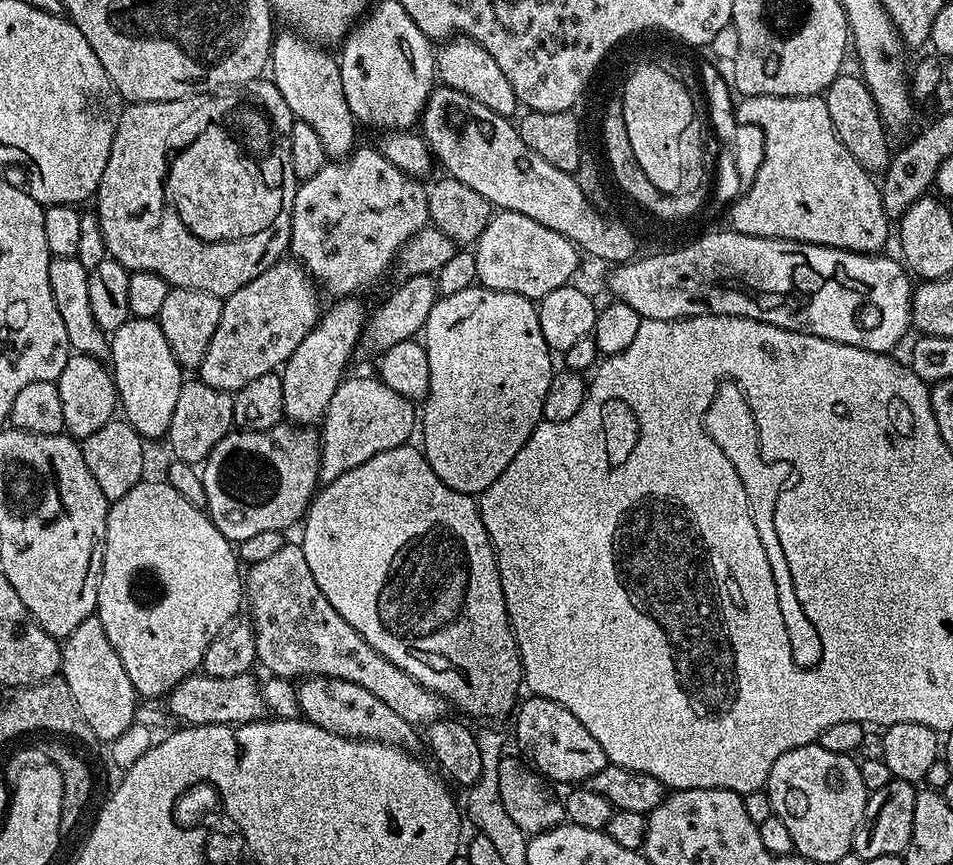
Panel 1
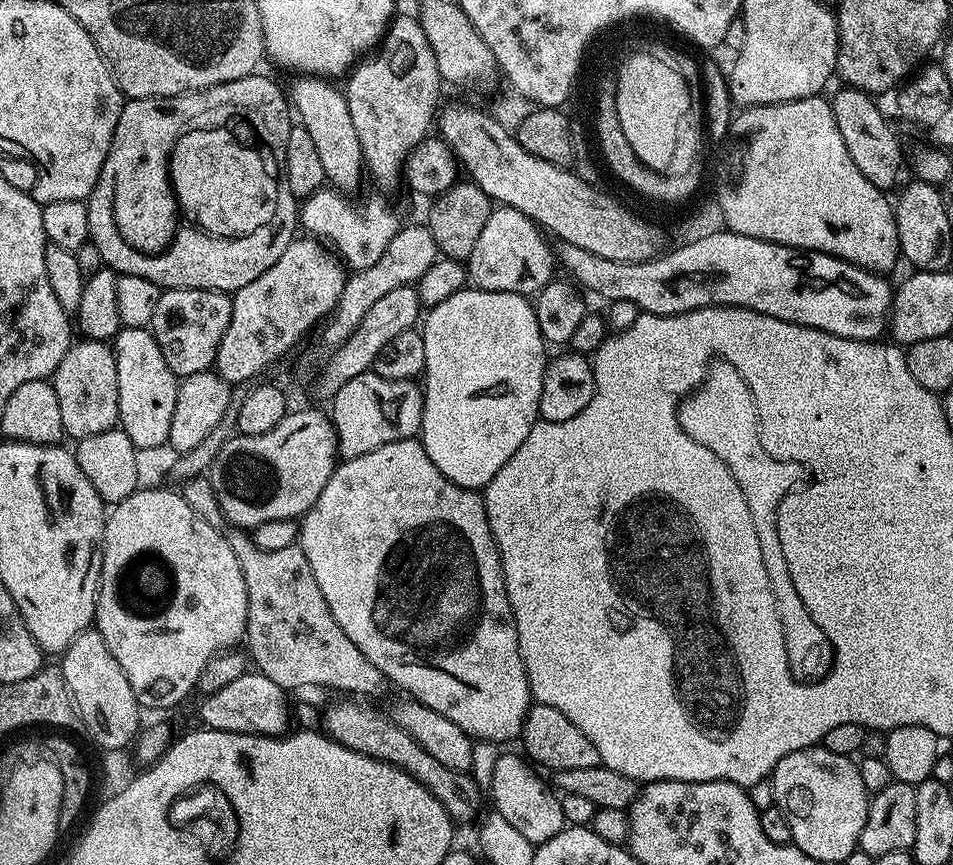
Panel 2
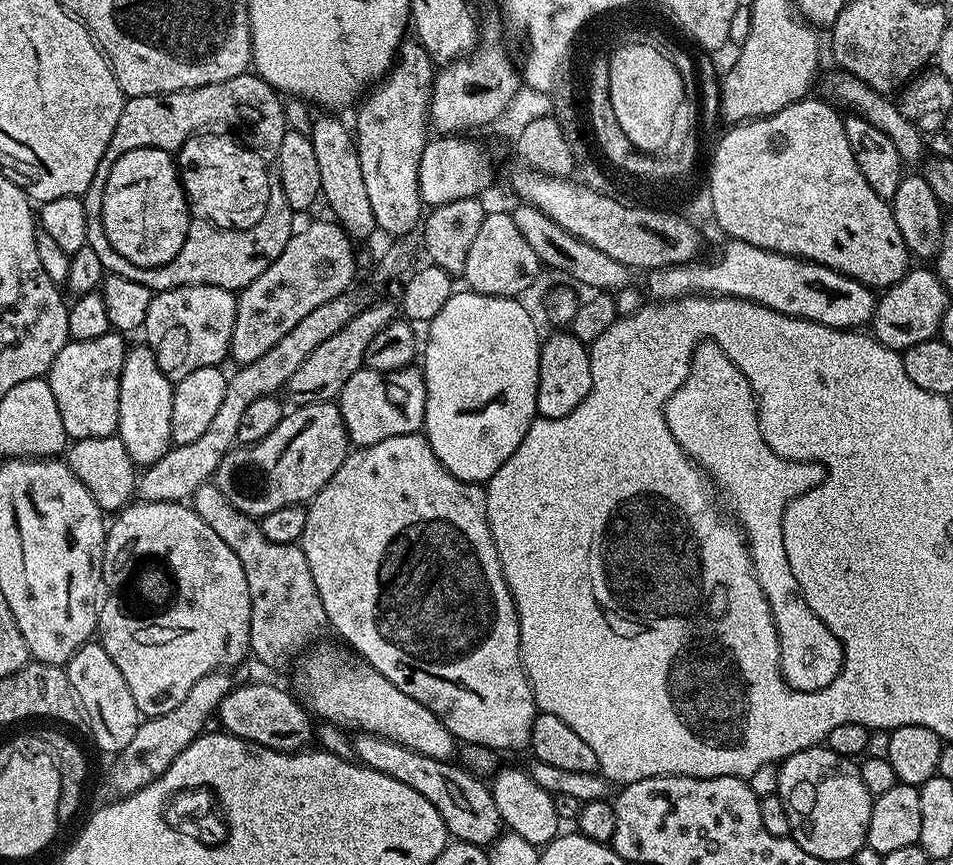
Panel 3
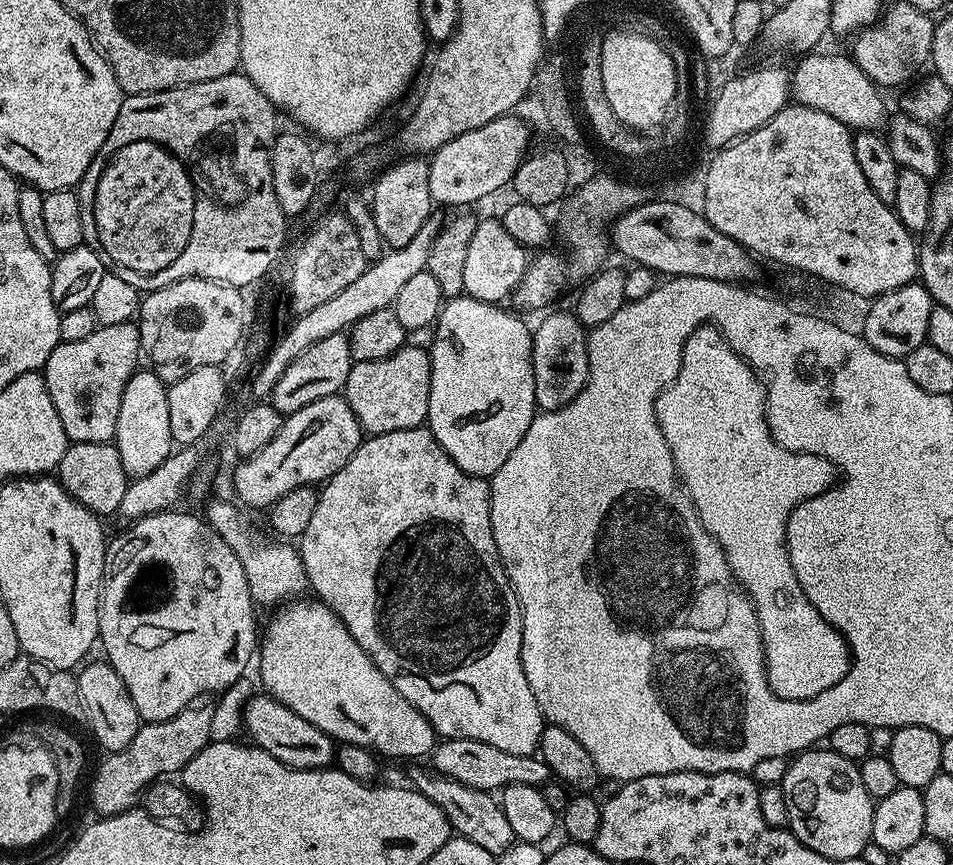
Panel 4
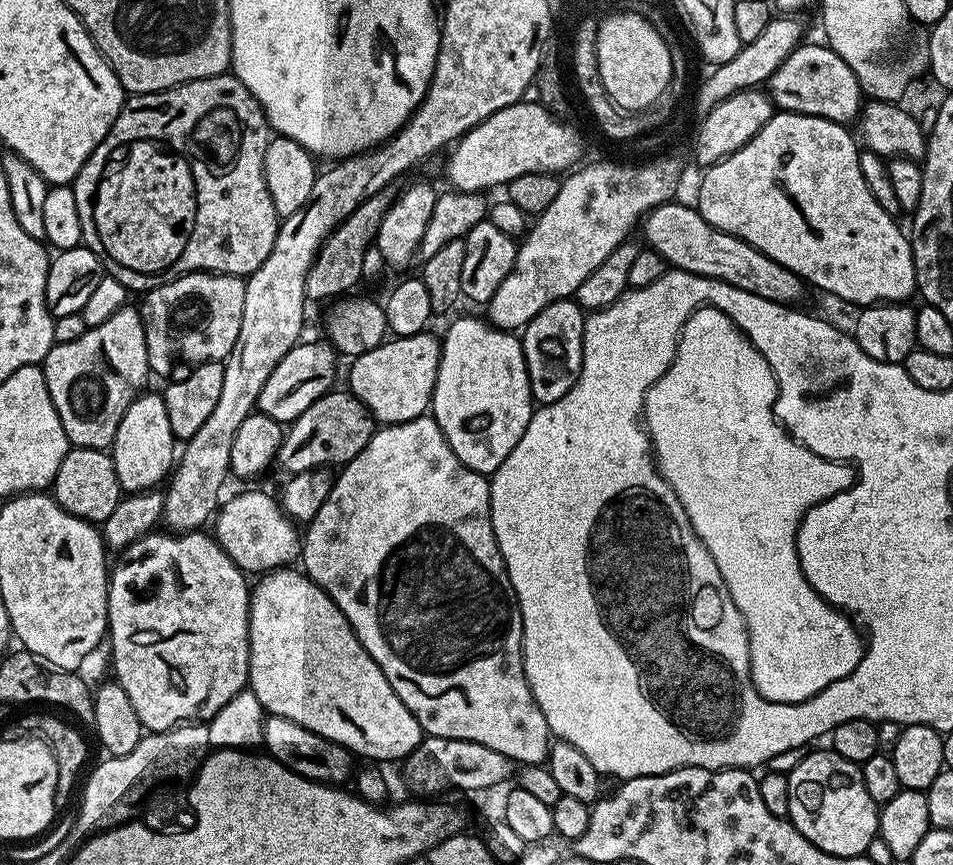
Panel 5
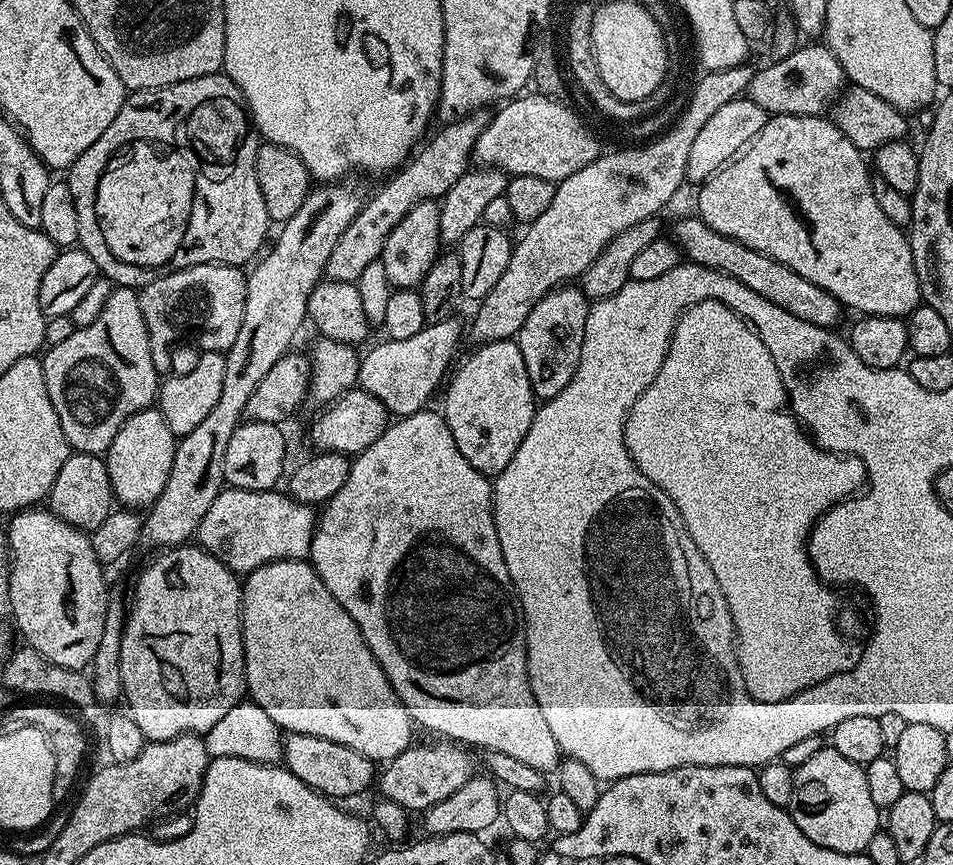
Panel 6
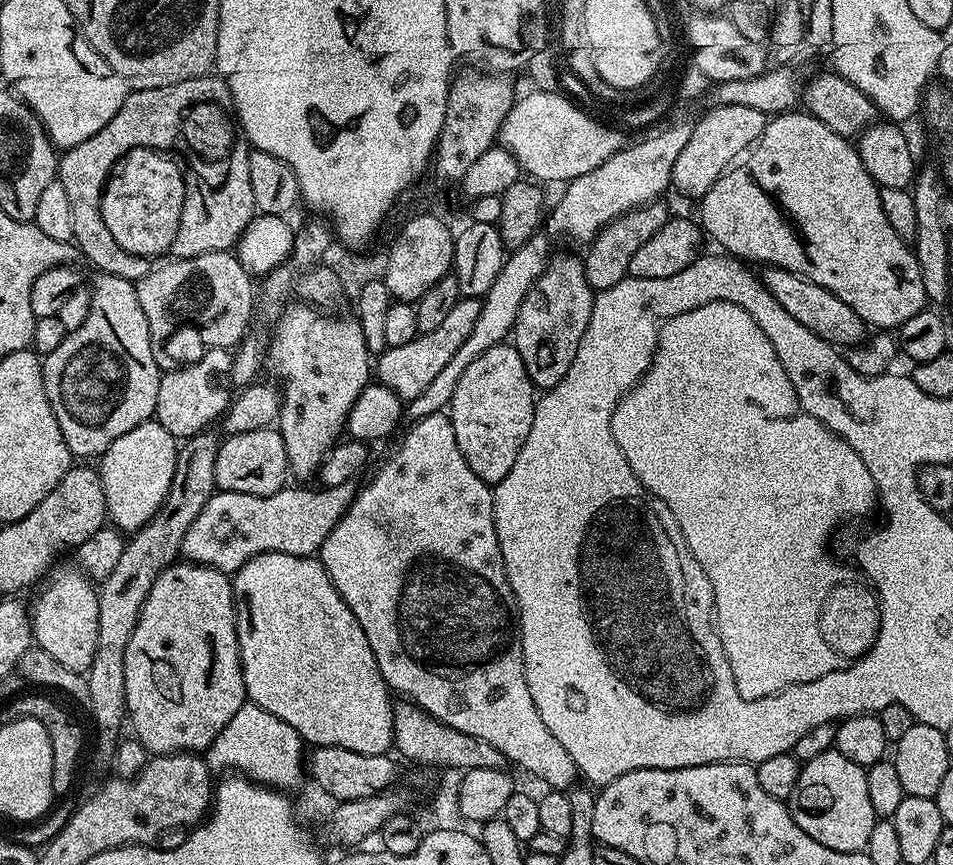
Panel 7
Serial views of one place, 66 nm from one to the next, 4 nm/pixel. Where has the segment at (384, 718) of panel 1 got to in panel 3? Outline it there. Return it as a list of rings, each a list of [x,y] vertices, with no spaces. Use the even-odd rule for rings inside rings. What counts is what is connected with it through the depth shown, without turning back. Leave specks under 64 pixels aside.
[[[369,732],[355,733],[351,741],[356,751],[355,759],[365,768],[373,768],[390,778],[398,778],[398,782],[406,782],[410,790],[418,790],[418,794],[422,794],[422,798],[426,798],[426,802],[430,802],[430,806],[434,806],[434,810],[442,814],[442,822],[449,837],[455,838],[461,844],[481,846],[489,846],[499,839],[502,821],[491,787],[476,773],[469,772],[456,762],[426,758],[418,754],[418,750],[410,750],[398,742]]]

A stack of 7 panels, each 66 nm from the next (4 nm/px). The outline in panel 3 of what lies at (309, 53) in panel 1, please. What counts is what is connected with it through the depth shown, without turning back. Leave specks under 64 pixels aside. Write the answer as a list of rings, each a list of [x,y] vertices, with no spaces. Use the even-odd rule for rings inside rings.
[[[320,114],[316,121],[310,127],[310,135],[312,137],[312,145],[314,146],[314,154],[318,158],[318,178],[320,179],[320,190],[322,193],[323,203],[328,203],[328,208],[333,212],[335,223],[339,224],[353,241],[368,240],[372,236],[372,232],[377,231],[376,219],[374,218],[374,210],[370,206],[370,197],[366,194],[366,186],[362,182],[362,166],[358,158],[358,150],[356,149],[356,141],[353,133],[339,120],[336,114]]]

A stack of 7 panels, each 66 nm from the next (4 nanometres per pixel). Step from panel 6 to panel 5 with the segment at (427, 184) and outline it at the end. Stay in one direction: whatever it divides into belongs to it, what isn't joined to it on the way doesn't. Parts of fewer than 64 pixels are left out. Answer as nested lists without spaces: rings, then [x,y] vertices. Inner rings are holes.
[[[381,194],[372,196],[351,212],[343,222],[324,240],[320,253],[314,258],[310,270],[306,274],[306,296],[309,301],[324,300],[327,296],[340,298],[351,293],[356,283],[362,280],[362,258],[366,258],[366,250],[373,247],[376,231],[386,214],[390,203],[389,197]]]

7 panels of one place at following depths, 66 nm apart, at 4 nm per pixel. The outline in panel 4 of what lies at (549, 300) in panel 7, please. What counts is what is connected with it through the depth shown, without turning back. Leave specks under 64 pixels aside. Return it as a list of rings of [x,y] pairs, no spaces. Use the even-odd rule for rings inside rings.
[[[571,311],[551,312],[532,332],[534,398],[540,412],[553,412],[566,406],[588,380],[588,337],[584,325],[576,321]]]

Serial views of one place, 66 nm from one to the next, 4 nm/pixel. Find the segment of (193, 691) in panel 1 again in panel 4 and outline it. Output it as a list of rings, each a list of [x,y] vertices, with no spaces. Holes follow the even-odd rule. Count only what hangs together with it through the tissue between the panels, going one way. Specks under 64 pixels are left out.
[[[267,694],[253,695],[248,701],[244,708],[242,728],[245,733],[248,731],[252,735],[250,740],[255,747],[266,750],[278,758],[278,762],[291,768],[327,768],[335,761],[337,745],[332,737],[318,730],[318,726],[306,722],[306,718],[294,714],[290,706],[282,706],[282,702]]]

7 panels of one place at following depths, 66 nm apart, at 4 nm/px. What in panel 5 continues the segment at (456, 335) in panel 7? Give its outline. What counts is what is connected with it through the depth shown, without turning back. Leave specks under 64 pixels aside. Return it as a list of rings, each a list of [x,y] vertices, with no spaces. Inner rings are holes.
[[[425,330],[413,336],[385,339],[383,344],[374,346],[374,350],[366,350],[366,354],[351,361],[347,391],[361,400],[364,409],[377,425],[410,422],[429,411],[440,365],[442,343],[439,335],[431,336],[430,333],[431,331]]]

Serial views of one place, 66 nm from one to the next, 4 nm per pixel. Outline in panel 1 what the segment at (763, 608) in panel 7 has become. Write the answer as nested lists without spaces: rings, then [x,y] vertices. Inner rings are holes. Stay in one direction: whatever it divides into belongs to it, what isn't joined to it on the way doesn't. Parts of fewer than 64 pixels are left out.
[[[724,382],[717,388],[716,397],[710,402],[708,412],[704,416],[704,428],[708,432],[708,437],[720,447],[722,454],[730,458],[730,466],[738,470],[738,478],[742,478],[748,508],[752,511],[752,521],[754,526],[758,526],[758,538],[762,538],[762,550],[766,550],[770,580],[774,585],[775,595],[776,592],[780,595],[778,611],[786,634],[790,638],[792,661],[800,668],[812,668],[822,658],[822,638],[818,638],[818,630],[814,630],[814,622],[806,618],[806,610],[802,610],[798,602],[794,578],[790,578],[790,562],[786,562],[786,554],[782,554],[782,542],[778,542],[778,530],[774,530],[776,503],[780,491],[790,480],[789,465],[769,462],[762,455],[760,431],[756,429],[754,414],[750,410],[744,391],[735,382]]]

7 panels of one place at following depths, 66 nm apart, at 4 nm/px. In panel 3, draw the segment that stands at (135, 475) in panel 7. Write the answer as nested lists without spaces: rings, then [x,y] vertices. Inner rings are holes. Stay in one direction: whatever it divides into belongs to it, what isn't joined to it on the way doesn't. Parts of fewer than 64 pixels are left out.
[[[129,347],[124,357],[116,432],[122,446],[126,446],[126,454],[130,454],[137,466],[147,466],[158,462],[158,458],[173,447],[170,414],[174,410],[174,384],[166,378],[166,374],[162,374],[162,370],[158,370],[158,362],[152,357],[150,349],[139,347]]]

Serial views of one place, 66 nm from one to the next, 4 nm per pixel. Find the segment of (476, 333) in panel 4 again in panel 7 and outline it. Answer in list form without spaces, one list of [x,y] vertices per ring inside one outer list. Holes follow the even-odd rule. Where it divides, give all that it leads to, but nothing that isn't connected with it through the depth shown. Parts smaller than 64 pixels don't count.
[[[508,342],[474,358],[466,366],[466,374],[458,378],[458,390],[454,390],[450,405],[454,438],[458,438],[458,450],[462,450],[470,470],[488,485],[495,486],[510,474],[510,466],[514,466],[514,458],[518,458],[518,450],[530,434],[537,399],[518,350]]]

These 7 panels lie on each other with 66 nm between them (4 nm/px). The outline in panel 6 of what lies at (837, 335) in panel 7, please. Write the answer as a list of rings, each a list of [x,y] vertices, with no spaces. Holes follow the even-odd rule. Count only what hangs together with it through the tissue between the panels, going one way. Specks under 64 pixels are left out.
[[[691,215],[678,221],[670,233],[676,247],[691,263],[716,268],[719,272],[730,274],[730,278],[738,278],[742,286],[750,286],[750,290],[762,294],[766,302],[782,306],[786,314],[794,314],[794,318],[802,318],[802,322],[830,329],[837,327],[842,305],[829,292],[822,290],[822,286],[814,286],[814,282],[794,274],[790,266],[782,266],[782,262],[774,262],[774,258],[764,256],[758,250],[750,250],[750,246],[742,246],[742,242],[718,234],[710,226],[706,226],[706,222],[701,220],[699,215]]]

